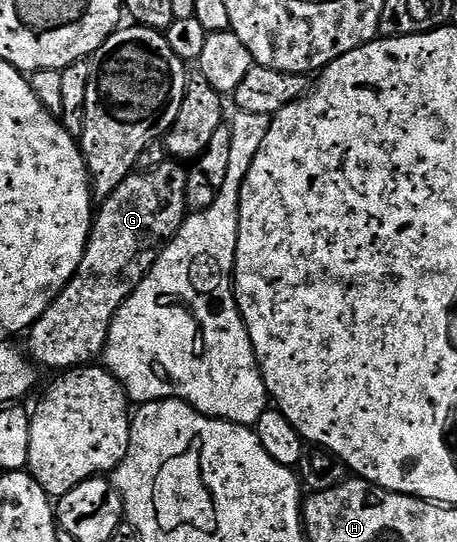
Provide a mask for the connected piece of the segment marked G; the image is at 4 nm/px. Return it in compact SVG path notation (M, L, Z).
M166 162L151 168L150 171L143 172L142 175L129 174L100 204L93 226L89 228L89 243L85 247L77 272L73 274L73 280L57 294L51 306L45 309L27 332L30 351L28 354L34 364L42 363L45 367L72 369L88 364L94 360L91 358L95 355L102 354L115 313L121 308L126 297L141 284L161 248L176 235L177 230L185 221L187 171L180 162Z

